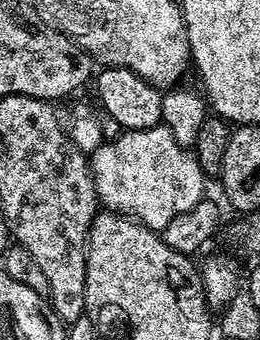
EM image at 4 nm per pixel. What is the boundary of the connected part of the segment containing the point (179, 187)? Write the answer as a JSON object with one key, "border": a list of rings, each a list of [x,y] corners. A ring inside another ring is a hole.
{"border":[[[157,125],[148,130],[123,130],[116,138],[108,137],[89,155],[91,176],[95,180],[95,196],[103,202],[108,211],[126,214],[129,218],[156,232],[162,232],[165,224],[181,212],[189,212],[193,204],[204,201],[203,181],[205,175],[190,149],[184,148],[173,140],[173,134],[165,125]]]}

